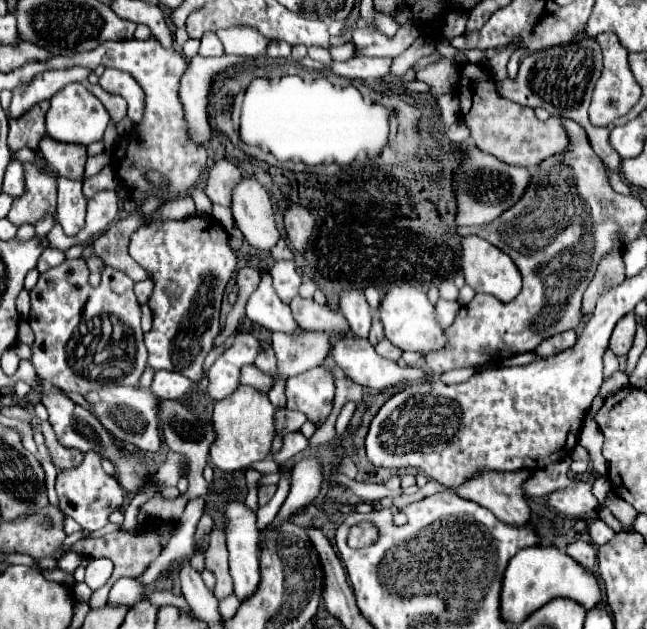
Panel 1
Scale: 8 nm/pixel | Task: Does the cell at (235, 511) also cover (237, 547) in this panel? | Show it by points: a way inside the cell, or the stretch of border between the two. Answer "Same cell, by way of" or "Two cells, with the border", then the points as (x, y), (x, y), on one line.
Same cell, by way of (245, 520)

